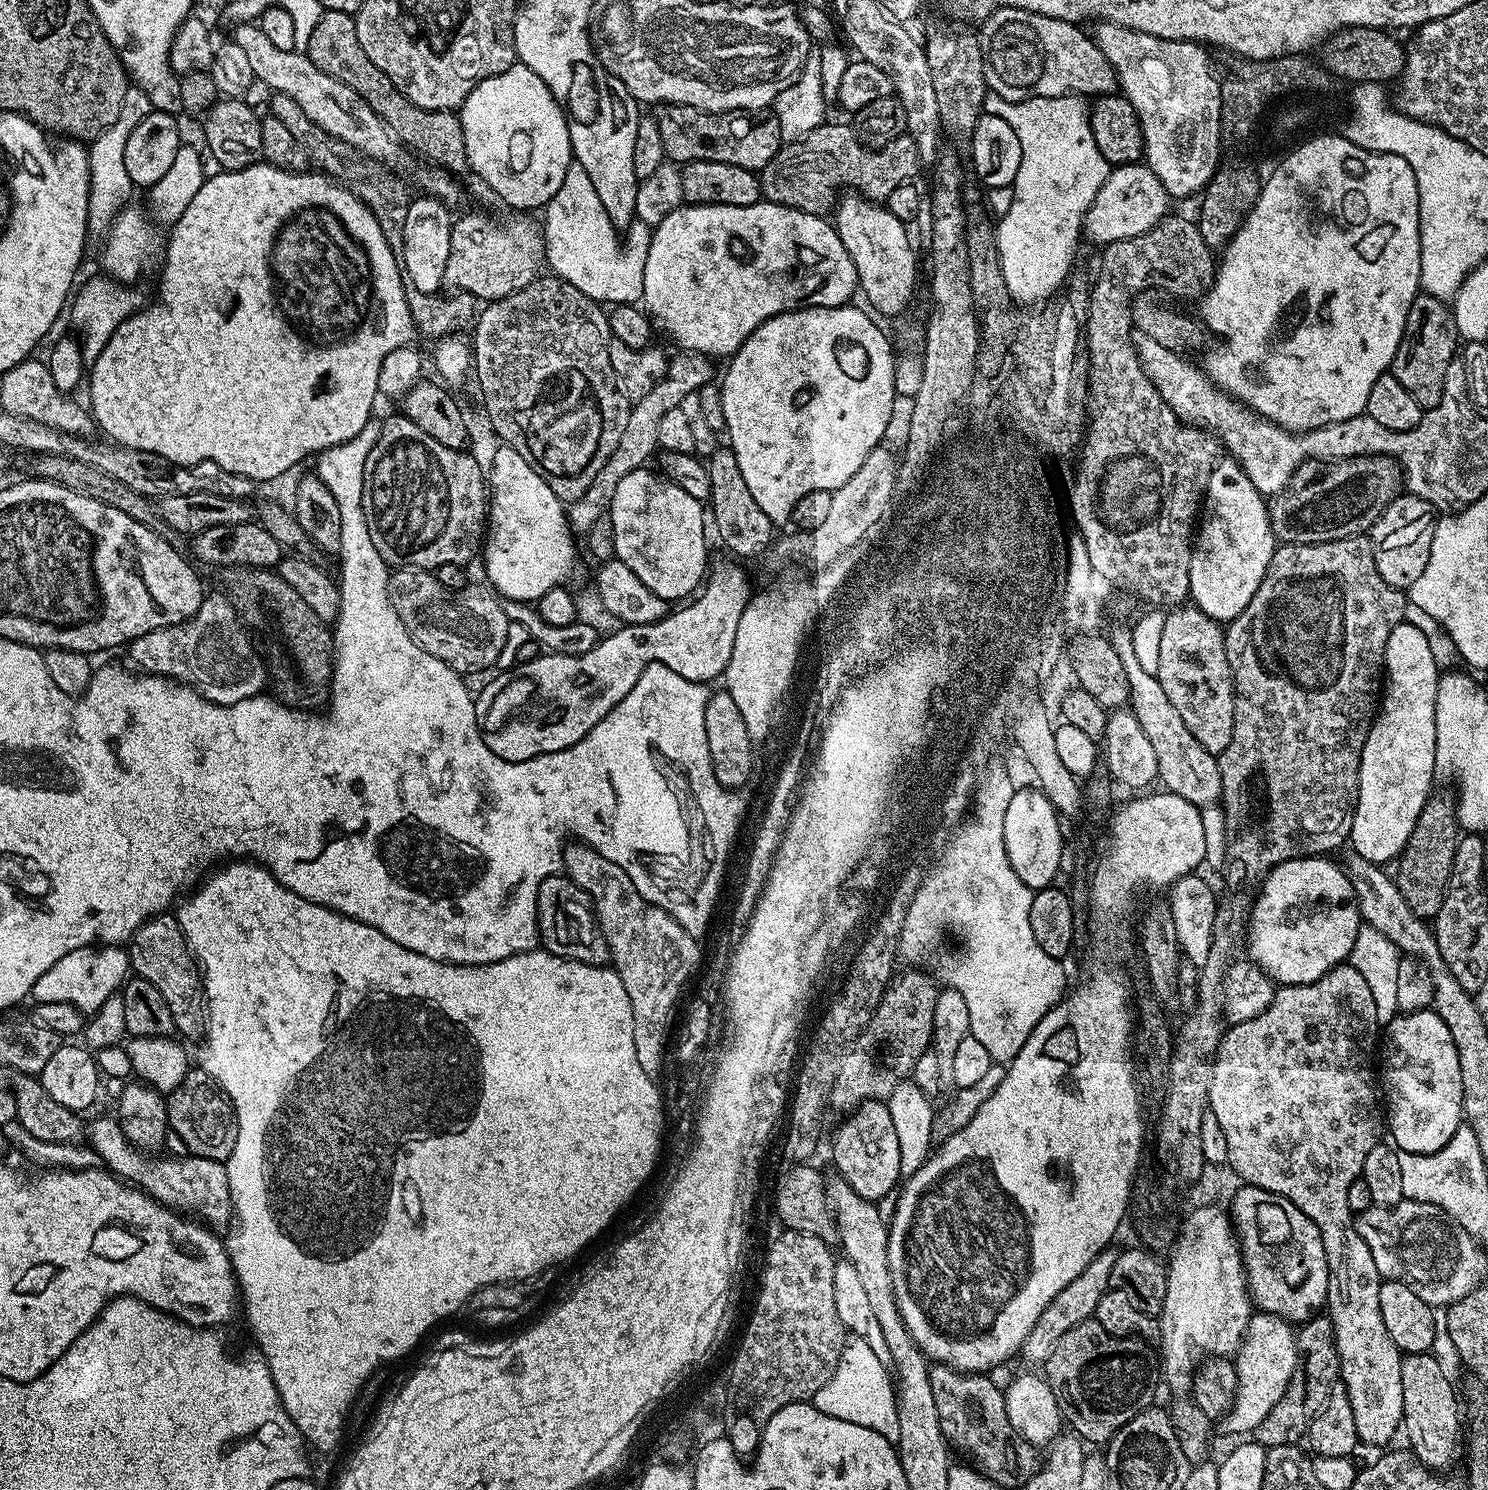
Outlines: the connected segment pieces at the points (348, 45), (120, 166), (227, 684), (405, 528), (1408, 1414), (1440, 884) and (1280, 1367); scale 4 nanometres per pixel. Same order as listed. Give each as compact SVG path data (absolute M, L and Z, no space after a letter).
M321 11L318 26L314 26L314 34L310 34L306 54L310 58L310 62L314 62L314 66L318 66L318 70L330 74L330 78L338 78L338 82L342 82L346 86L350 86L358 94L362 94L366 103L382 117L384 125L392 131L393 136L400 141L401 145L409 153L417 152L422 159L428 160L424 162L442 168L449 174L457 174L456 172L467 173L469 171L468 159L466 158L466 142L462 138L459 115L452 110L431 112L422 106L414 106L414 102L407 100L392 85L390 78L386 78L386 74L382 74L382 70L378 70L378 66L374 66L374 62L370 62L370 58L366 58L366 50L362 50L362 42L358 42L356 17L353 13Z
M130 86L122 97L122 110L114 118L114 126L91 141L88 148L90 162L90 198L88 199L88 231L93 237L100 238L107 233L108 227L116 221L116 213L129 203L128 195L134 192L134 185L126 174L126 140L135 126L154 111L146 90Z
M205 595L202 606L198 606L190 619L142 634L127 645L131 667L144 674L179 680L213 704L229 705L261 695L265 691L264 679L270 676L269 669L266 664L264 669L263 662L256 657L245 627L238 622L232 624L232 616L234 620L234 609L227 595Z
M396 414L380 425L380 436L374 442L370 454L364 463L364 493L362 494L362 506L366 514L366 526L370 526L370 542L374 542L374 547L378 554L382 554L384 561L389 566L396 568L427 568L434 570L438 566L447 564L467 565L468 560L477 559L478 553L482 548L482 541L486 536L486 472L472 456L467 456L467 451L450 446L442 446L442 442L430 438L426 430L418 430L414 422L410 422L403 414Z
M1410 1352L1401 1359L1404 1411L1402 1432L1408 1435L1407 1447L1421 1464L1433 1470L1444 1470L1440 1468L1446 1467L1462 1452L1462 1404L1458 1399L1457 1385L1456 1388L1452 1385L1451 1378L1444 1373L1443 1366L1434 1357L1432 1352Z
M1439 792L1429 796L1428 801L1422 806L1422 814L1418 814L1418 822L1414 826L1406 846L1400 851L1398 863L1395 865L1395 867L1397 866L1396 872L1394 871L1396 885L1402 898L1406 898L1406 906L1410 906L1410 910L1414 910L1414 914L1418 914L1427 921L1431 921L1438 914L1438 910L1442 910L1442 898L1448 889L1450 874L1454 866L1456 841L1462 832L1460 824L1456 821L1455 799L1449 793L1447 796L1446 793Z
M1267 1314L1253 1315L1244 1332L1244 1340L1236 1351L1234 1363L1236 1366L1236 1397L1232 1407L1224 1413L1222 1425L1228 1432L1255 1433L1256 1427L1278 1406L1280 1399L1292 1381L1296 1369L1296 1338L1293 1325L1281 1316Z

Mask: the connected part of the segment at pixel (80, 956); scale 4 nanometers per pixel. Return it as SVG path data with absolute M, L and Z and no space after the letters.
M89 946L70 950L66 958L58 958L58 962L54 962L38 982L34 982L30 996L36 1004L70 1002L81 1012L91 1014L98 1011L106 998L117 995L129 972L128 953L123 947Z

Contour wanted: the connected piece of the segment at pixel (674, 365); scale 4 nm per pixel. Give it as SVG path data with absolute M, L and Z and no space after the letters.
M681 351L676 355L680 356L673 355L669 359L666 374L654 386L654 390L650 390L650 394L646 394L646 398L635 401L629 407L626 430L622 430L622 438L618 442L618 446L614 446L614 454L610 454L606 466L602 466L602 470L598 470L598 478L594 478L594 482L590 484L590 490L586 490L586 494L582 494L582 498L571 501L567 513L568 523L573 533L587 534L594 526L594 522L598 522L598 518L609 515L614 490L618 490L618 482L622 482L622 478L626 478L626 474L643 468L649 463L648 459L651 458L652 451L657 451L658 448L656 435L662 414L666 414L666 410L679 408L682 398L686 398L686 394L696 394L703 384L713 383L713 361L709 357L697 352L686 351Z

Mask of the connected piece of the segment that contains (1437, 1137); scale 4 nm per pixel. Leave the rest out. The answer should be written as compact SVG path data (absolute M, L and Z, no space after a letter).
M1434 1010L1422 1012L1406 1012L1397 1014L1388 1025L1388 1053L1384 1056L1384 1072L1382 1068L1382 1096L1388 1099L1386 1104L1386 1128L1392 1131L1391 1143L1400 1152L1413 1152L1425 1156L1431 1152L1442 1150L1450 1138L1462 1126L1465 1119L1462 1102L1462 1070L1458 1066L1458 1050L1454 1046L1454 1038L1450 1038L1450 1030L1446 1030L1446 1022Z

